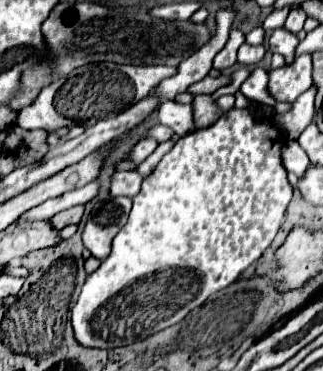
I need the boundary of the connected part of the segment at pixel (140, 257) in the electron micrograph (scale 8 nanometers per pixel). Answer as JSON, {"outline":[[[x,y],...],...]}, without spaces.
{"outline":[[[231,109],[215,125],[211,125],[207,129],[195,129],[191,135],[181,137],[175,143],[175,147],[167,155],[163,155],[163,159],[159,161],[155,171],[149,177],[145,177],[145,181],[141,183],[141,191],[133,197],[133,209],[129,213],[129,221],[113,239],[111,255],[99,265],[99,269],[95,273],[91,273],[87,277],[87,281],[79,293],[79,299],[77,299],[75,307],[71,309],[71,323],[73,323],[75,339],[79,341],[79,345],[91,347],[91,349],[115,349],[115,347],[131,345],[133,341],[141,341],[157,331],[163,331],[163,329],[179,323],[189,311],[203,305],[209,295],[229,287],[247,267],[251,267],[275,239],[275,235],[283,223],[285,209],[293,195],[293,187],[287,181],[287,171],[281,165],[283,143],[285,143],[285,139],[275,125],[271,125],[265,119],[259,121],[249,111],[241,111],[241,109]]]}

